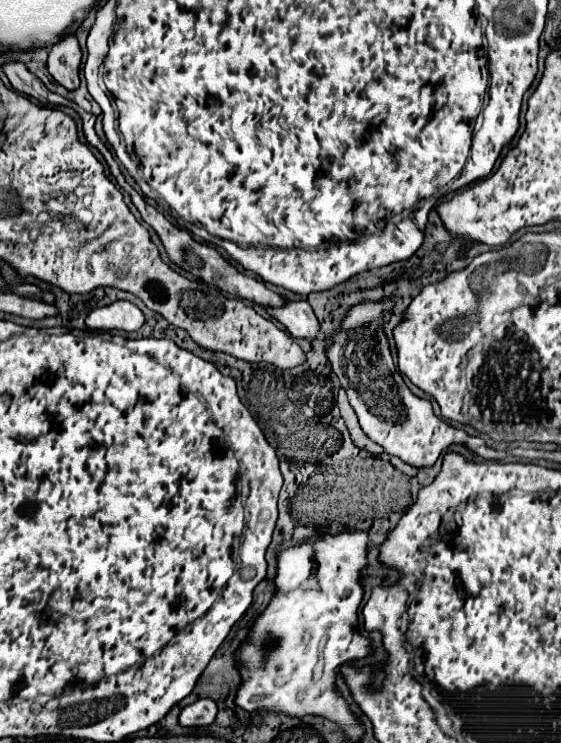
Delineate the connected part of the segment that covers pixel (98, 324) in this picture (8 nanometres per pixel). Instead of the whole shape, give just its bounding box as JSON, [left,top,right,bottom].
[86,300,144,332]

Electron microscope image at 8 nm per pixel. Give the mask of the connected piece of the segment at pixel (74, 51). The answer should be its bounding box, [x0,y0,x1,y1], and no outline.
[48,36,82,90]

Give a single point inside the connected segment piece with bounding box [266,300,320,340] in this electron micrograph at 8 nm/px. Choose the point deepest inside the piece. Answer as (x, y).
(298, 317)

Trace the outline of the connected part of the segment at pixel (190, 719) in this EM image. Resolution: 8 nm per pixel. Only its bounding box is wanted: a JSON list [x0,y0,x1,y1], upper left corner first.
[180,700,216,726]

